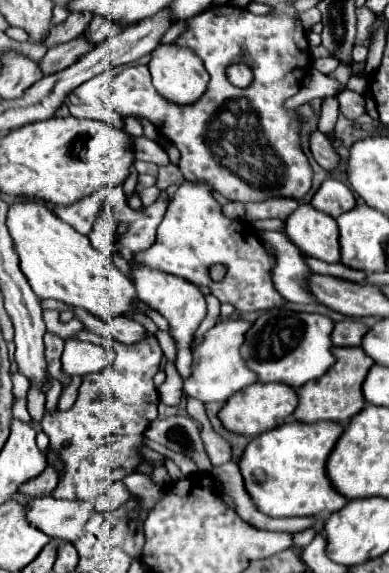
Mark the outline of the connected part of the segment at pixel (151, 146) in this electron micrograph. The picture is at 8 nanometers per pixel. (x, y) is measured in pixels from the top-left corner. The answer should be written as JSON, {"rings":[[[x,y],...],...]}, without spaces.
{"rings":[[[146,136],[134,138],[134,154],[136,154],[136,160],[154,162],[154,164],[158,164],[158,166],[168,166],[168,164],[170,164],[166,150],[164,150],[160,144],[148,140]]]}

